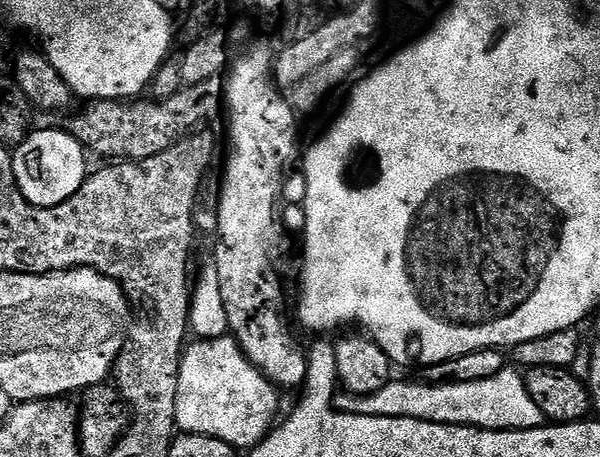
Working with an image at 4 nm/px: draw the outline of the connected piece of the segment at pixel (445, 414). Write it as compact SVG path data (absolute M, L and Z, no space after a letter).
M508 366L493 374L493 378L460 384L429 384L418 379L415 381L393 378L384 388L377 390L377 394L354 396L340 391L336 395L334 406L339 412L352 412L362 416L417 418L434 424L462 424L464 428L487 428L490 432L540 427L545 417L538 410L527 412L529 397L526 391L517 387L517 372L515 376L514 370L516 371L514 367Z

